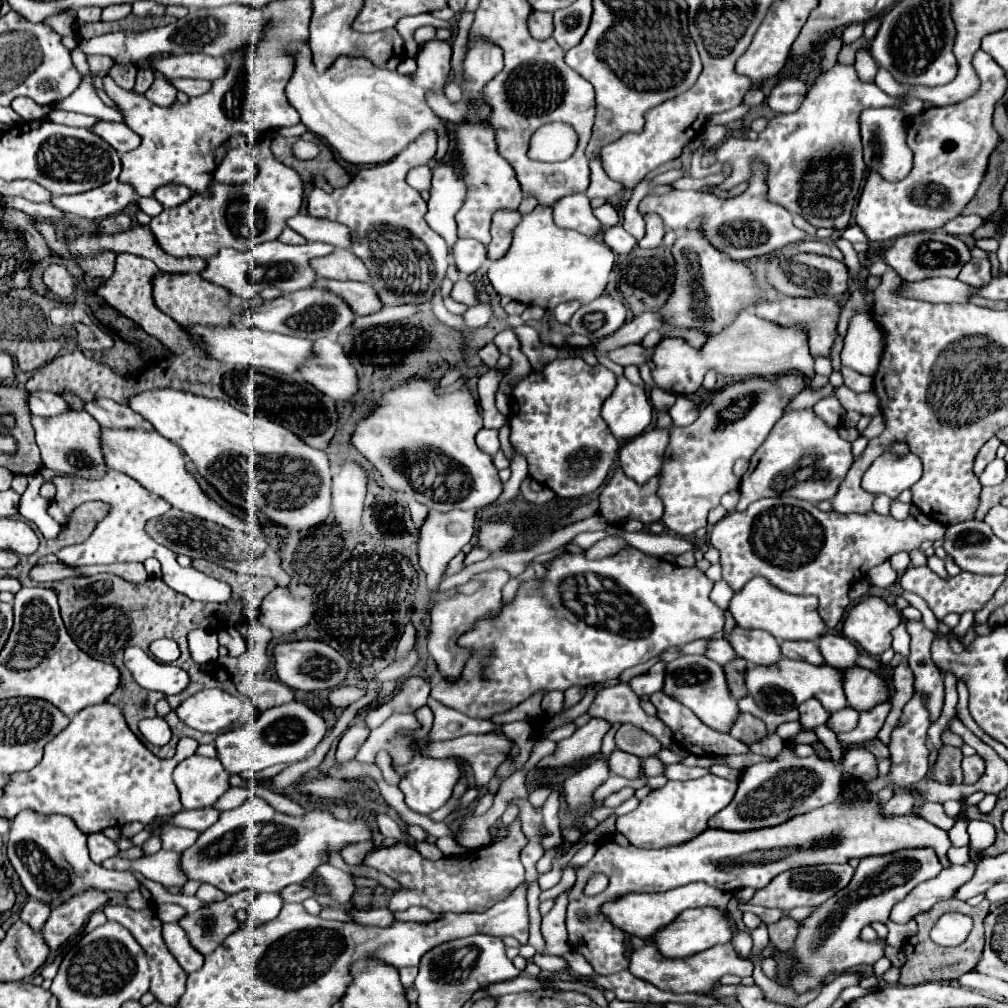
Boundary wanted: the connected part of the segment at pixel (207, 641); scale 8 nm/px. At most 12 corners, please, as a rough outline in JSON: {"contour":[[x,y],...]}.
{"contour":[[197,629],[189,633],[195,663],[217,661],[217,635]]}

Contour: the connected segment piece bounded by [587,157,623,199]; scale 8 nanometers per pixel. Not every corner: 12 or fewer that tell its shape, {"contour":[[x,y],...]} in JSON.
{"contour":[[589,159],[587,195],[611,199],[623,185],[603,173],[601,159]]}

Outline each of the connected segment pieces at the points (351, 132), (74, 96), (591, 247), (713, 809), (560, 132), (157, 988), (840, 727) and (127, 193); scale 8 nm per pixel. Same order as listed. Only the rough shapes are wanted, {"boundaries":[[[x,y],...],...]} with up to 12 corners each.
{"boundaries":[[[291,43],[285,91],[303,125],[355,165],[381,165],[425,131],[443,91],[451,45],[417,71],[337,57],[317,69]],[[91,77],[55,107],[105,121],[123,121],[97,97]],[[537,205],[491,261],[499,295],[523,305],[597,299],[613,251]],[[711,773],[669,781],[617,817],[631,845],[681,845],[731,803]],[[569,123],[541,125],[529,141],[535,161],[565,161],[577,149]],[[109,903],[109,921],[131,931],[149,957],[151,993],[179,1007],[187,973],[161,937],[153,905]],[[847,707],[833,713],[827,727],[839,735],[857,727],[859,713]],[[115,179],[87,193],[53,197],[69,215],[103,219],[135,201]]]}

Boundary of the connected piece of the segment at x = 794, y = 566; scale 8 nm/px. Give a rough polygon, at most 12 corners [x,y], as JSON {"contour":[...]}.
{"contour":[[771,497],[711,531],[723,579],[815,595],[833,629],[847,591],[897,551],[943,539],[869,511]]}

